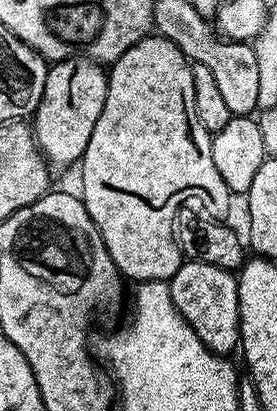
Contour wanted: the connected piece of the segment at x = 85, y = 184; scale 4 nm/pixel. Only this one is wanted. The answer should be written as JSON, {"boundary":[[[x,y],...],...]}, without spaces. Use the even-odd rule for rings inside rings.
{"boundary":[[[147,34],[140,42],[136,42],[136,46],[132,46],[120,59],[109,65],[104,110],[100,110],[100,118],[96,118],[96,130],[92,130],[92,138],[88,138],[88,146],[80,161],[80,169],[82,168],[80,199],[82,205],[88,210],[92,222],[96,222],[96,226],[104,238],[104,246],[108,246],[108,254],[112,254],[112,262],[125,279],[127,276],[128,279],[134,280],[133,282],[143,280],[165,280],[168,282],[174,277],[176,270],[180,270],[180,266],[184,263],[184,253],[179,237],[176,235],[174,215],[177,214],[181,204],[186,204],[189,200],[199,200],[211,212],[207,212],[211,217],[225,217],[222,215],[230,208],[232,193],[224,182],[224,178],[220,178],[220,173],[216,171],[216,162],[212,162],[211,139],[212,134],[208,130],[204,130],[204,122],[200,122],[200,118],[196,115],[196,86],[192,86],[191,61],[187,60],[186,55],[172,42],[168,42],[157,34]]]}

